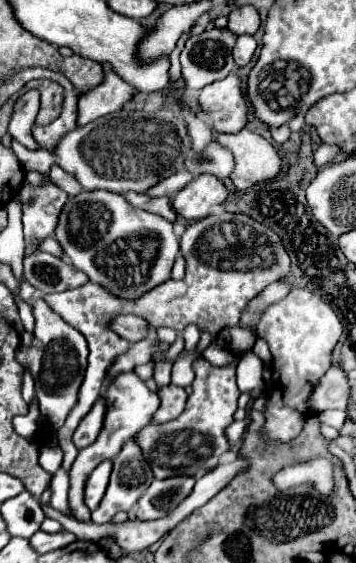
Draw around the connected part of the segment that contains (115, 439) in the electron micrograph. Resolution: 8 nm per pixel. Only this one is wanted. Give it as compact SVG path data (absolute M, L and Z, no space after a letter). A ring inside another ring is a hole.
M122 372L118 376L114 376L112 384L102 392L102 398L106 402L106 422L102 426L102 434L98 434L96 442L88 448L82 448L78 452L78 458L74 460L72 468L70 468L70 490L68 490L68 514L80 522L88 522L90 520L90 508L84 504L84 484L90 476L90 472L104 460L112 460L120 448L124 446L126 440L130 440L134 434L138 434L138 430L142 430L144 426L150 424L152 414L158 410L160 406L160 398L158 394L150 392L148 386L144 384L144 380L140 380L134 372Z

